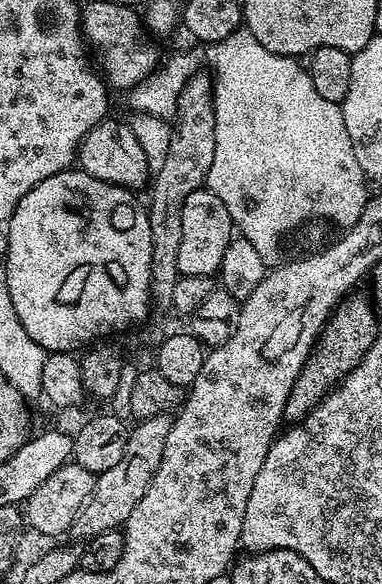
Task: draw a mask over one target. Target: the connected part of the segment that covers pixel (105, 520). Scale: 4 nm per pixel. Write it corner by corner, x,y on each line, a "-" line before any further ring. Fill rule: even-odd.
157,416
156,418
139,420
130,428
130,437
128,438
128,446
124,449
124,458
120,458
120,462
116,462
116,466
112,466
112,470
104,470
97,473
94,489
88,498
88,502
82,507
80,514
72,522
69,530
71,537
75,536
79,542
85,542
91,540
96,534
104,534
104,530
122,528
125,525
126,520
136,506
136,502
140,502
140,498
144,498
144,494
148,494
150,479
156,474
156,470
164,458
164,444
168,442
168,430
171,423
170,416

